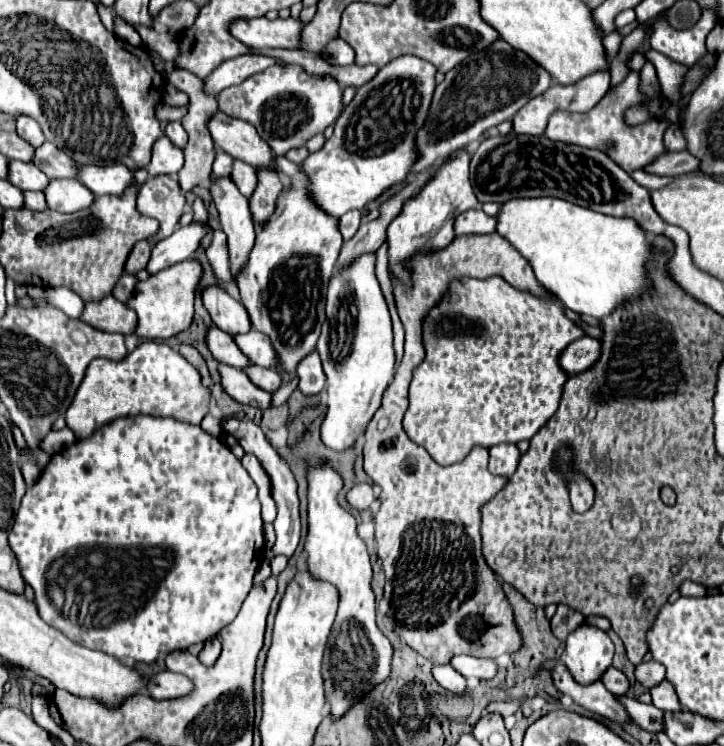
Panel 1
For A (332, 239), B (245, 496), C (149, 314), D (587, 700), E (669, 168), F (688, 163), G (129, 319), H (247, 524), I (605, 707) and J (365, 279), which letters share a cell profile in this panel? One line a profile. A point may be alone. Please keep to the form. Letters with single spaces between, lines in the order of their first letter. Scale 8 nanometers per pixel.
A
B H
C
D I
E F
G
J

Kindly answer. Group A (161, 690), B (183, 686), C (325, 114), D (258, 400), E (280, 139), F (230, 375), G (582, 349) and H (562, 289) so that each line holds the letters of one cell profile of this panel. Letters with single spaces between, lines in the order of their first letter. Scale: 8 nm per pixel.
A B
C E
D F
G
H

